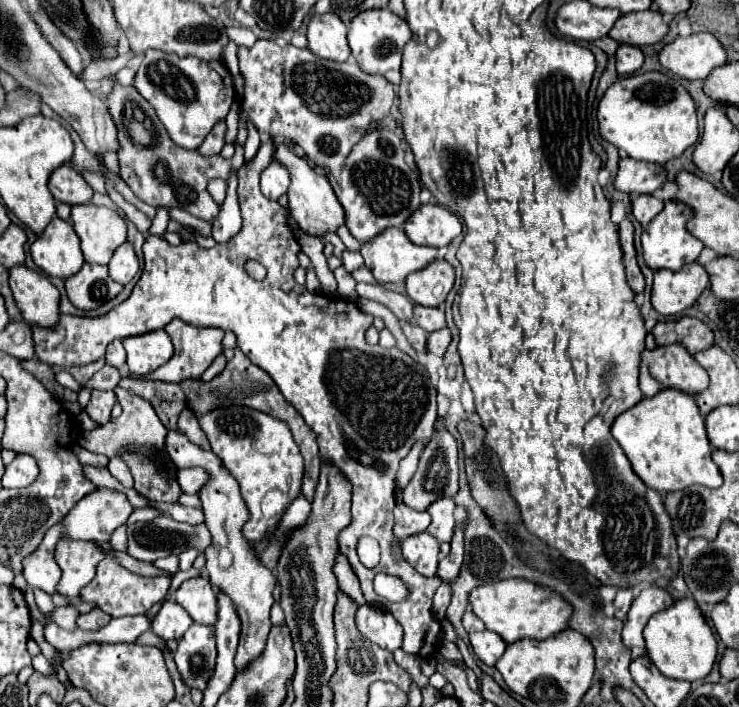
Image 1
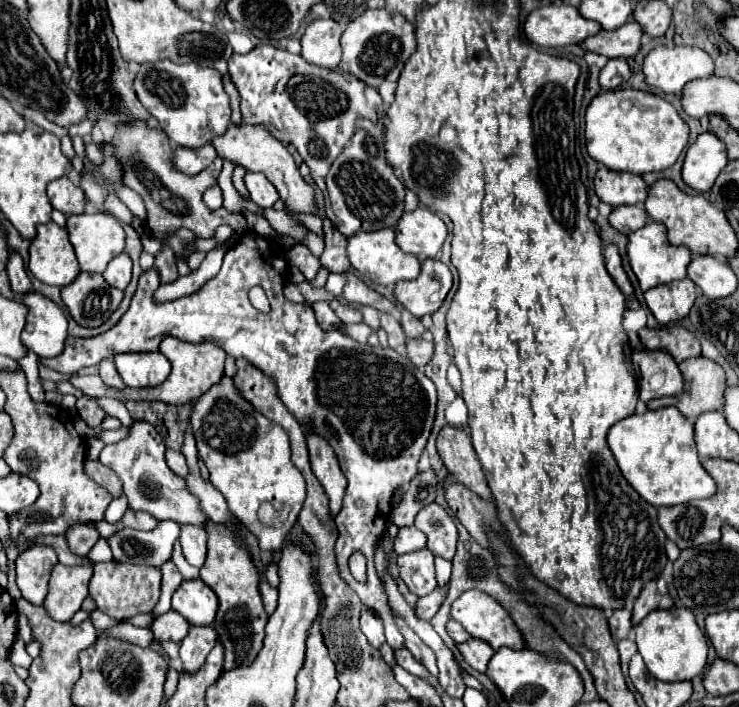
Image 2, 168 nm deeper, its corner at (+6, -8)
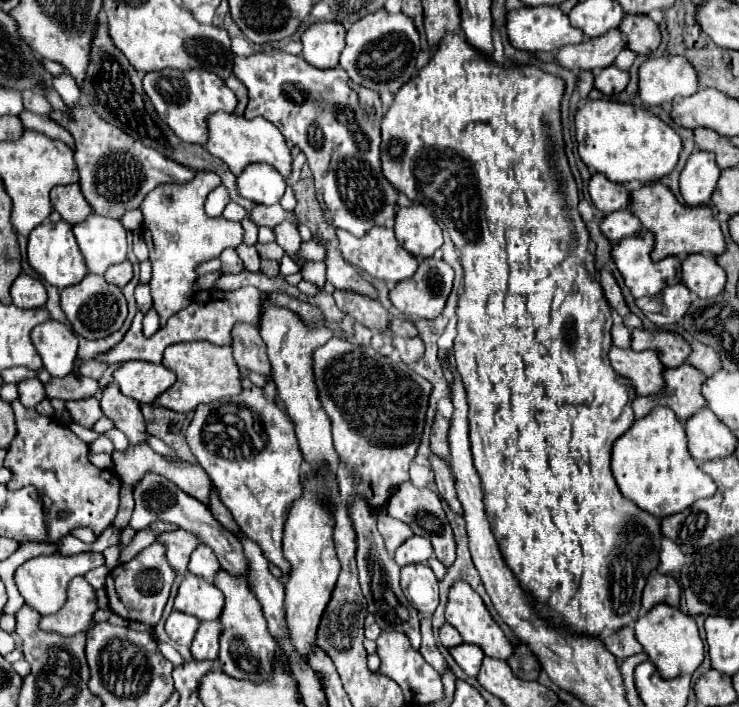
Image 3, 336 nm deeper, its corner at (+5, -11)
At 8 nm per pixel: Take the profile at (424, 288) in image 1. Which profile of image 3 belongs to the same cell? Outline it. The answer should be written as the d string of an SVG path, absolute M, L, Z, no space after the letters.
M426 258L420 262L416 274L404 282L398 282L392 290L390 290L390 302L402 312L406 314L410 320L418 320L418 318L436 318L440 316L440 312L444 310L446 298L452 290L452 280L454 280L454 270L444 262L444 260L436 260L436 258Z

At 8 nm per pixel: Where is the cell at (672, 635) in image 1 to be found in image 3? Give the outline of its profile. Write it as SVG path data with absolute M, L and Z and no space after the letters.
M658 604L650 612L646 612L646 616L636 622L634 634L648 654L650 662L656 664L656 670L660 672L660 676L664 676L664 680L682 674L694 674L704 660L704 644L694 618L668 604Z

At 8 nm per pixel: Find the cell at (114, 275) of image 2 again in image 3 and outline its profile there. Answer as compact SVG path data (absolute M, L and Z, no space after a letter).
M124 260L124 262L108 268L104 278L108 280L108 284L116 284L118 288L124 288L132 280L132 264L128 260Z

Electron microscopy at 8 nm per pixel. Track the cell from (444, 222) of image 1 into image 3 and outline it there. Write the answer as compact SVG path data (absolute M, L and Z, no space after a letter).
M422 204L398 208L394 232L400 246L406 248L418 262L434 256L434 252L442 246L442 228Z

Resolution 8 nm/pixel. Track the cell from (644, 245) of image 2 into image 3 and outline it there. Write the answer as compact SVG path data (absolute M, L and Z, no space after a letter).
M640 230L632 236L626 236L624 240L616 242L614 248L612 248L612 256L614 256L614 262L618 266L618 270L622 272L624 280L626 280L626 286L630 288L632 296L634 298L640 298L640 296L654 296L656 292L664 290L666 286L672 286L672 284L678 284L682 280L682 272L680 272L680 258L676 256L670 256L666 260L660 260L660 262L654 262L650 258L650 252L652 252L652 244L654 244L654 238L648 230Z

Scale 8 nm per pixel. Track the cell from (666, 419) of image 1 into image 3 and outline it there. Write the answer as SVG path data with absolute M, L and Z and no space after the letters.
M654 408L648 416L636 420L612 448L612 472L622 494L656 518L682 512L700 498L716 494L714 480L698 468L688 452L684 426L670 408Z

